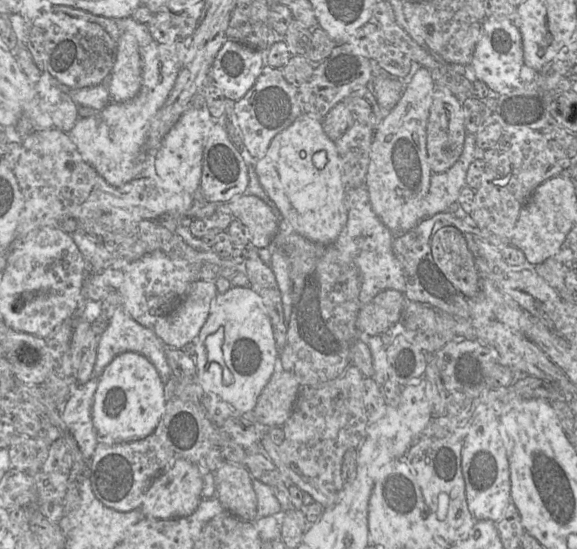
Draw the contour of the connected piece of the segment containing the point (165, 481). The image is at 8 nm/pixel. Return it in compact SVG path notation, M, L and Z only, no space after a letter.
M177 458L152 482L145 494L140 510L152 519L188 518L203 499L203 474L201 467L188 460Z

